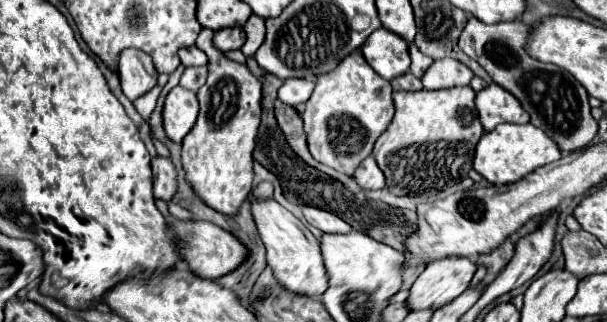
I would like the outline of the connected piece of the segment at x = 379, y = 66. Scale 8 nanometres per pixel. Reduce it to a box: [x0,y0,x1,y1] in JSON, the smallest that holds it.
[362,28,410,80]

